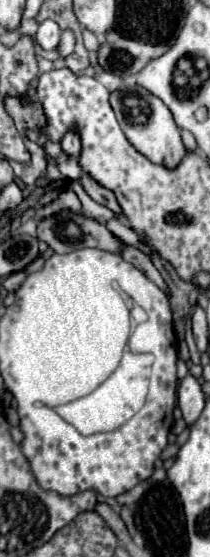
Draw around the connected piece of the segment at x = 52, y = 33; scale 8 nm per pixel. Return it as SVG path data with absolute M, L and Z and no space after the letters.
M45 20L45 22L39 24L35 42L37 42L43 50L55 50L57 44L59 44L59 36L61 36L59 26L57 26L53 20Z

